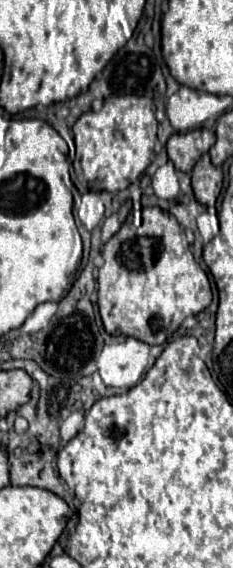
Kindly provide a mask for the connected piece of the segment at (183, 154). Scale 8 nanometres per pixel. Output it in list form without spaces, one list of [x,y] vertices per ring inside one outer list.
[[[207,128],[191,130],[185,134],[173,134],[167,140],[167,154],[177,170],[191,172],[191,168],[195,166],[195,160],[201,158],[201,154],[207,152],[213,142],[215,142],[215,136]]]

